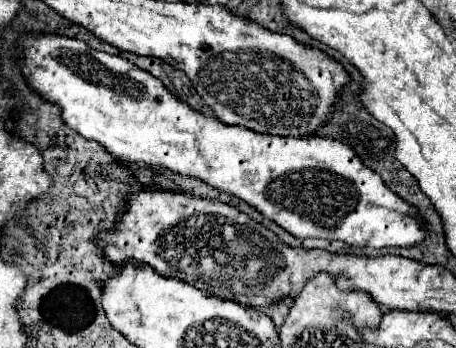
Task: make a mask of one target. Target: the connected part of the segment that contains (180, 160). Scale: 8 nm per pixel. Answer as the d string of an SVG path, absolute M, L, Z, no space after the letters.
M30 30L24 42L24 58L18 68L38 96L60 108L66 126L72 126L72 130L84 138L102 144L116 160L124 164L134 162L160 166L182 176L200 178L210 186L254 206L262 216L274 220L296 238L340 240L348 246L360 248L418 246L426 238L424 222L418 216L408 214L410 204L384 186L380 174L368 168L352 146L346 146L344 142L320 136L284 138L258 134L242 126L226 126L212 116L192 110L186 102L164 88L160 78L154 78L130 60L94 50L86 42L62 34Z

